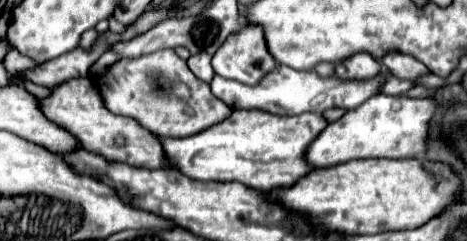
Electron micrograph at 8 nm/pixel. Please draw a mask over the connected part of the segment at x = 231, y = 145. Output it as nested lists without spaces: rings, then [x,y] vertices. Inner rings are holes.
[[[234,109],[228,119],[222,123],[216,123],[210,127],[210,131],[200,131],[198,135],[190,135],[190,139],[174,139],[166,137],[160,139],[166,155],[166,165],[172,169],[182,171],[190,179],[198,181],[238,181],[250,189],[258,191],[270,191],[276,187],[290,187],[296,183],[300,177],[312,171],[312,167],[306,163],[304,153],[308,145],[320,135],[320,131],[326,127],[326,119],[318,113],[302,113],[294,117],[278,117],[278,115],[268,115],[264,111],[244,111],[244,109]]]

